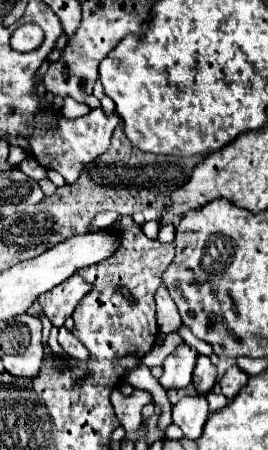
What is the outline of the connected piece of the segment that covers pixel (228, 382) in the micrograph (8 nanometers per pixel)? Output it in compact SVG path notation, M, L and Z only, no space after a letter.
M231 366L223 378L219 380L219 386L221 386L221 392L231 400L237 396L237 392L247 384L249 376L243 372L243 370L237 370L237 366Z

